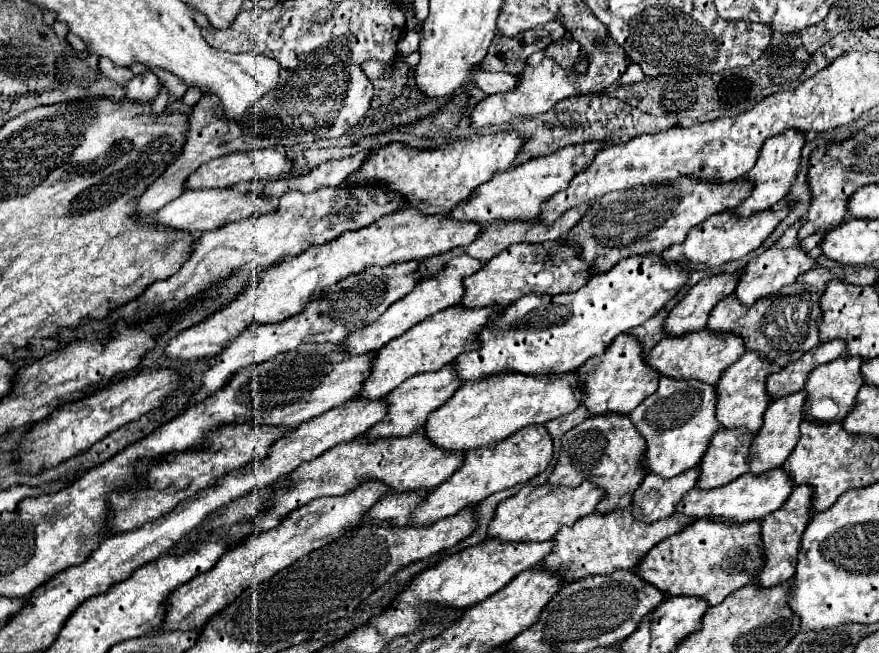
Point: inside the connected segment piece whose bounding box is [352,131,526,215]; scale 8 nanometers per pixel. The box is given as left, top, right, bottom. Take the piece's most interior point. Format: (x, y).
(435, 180)

